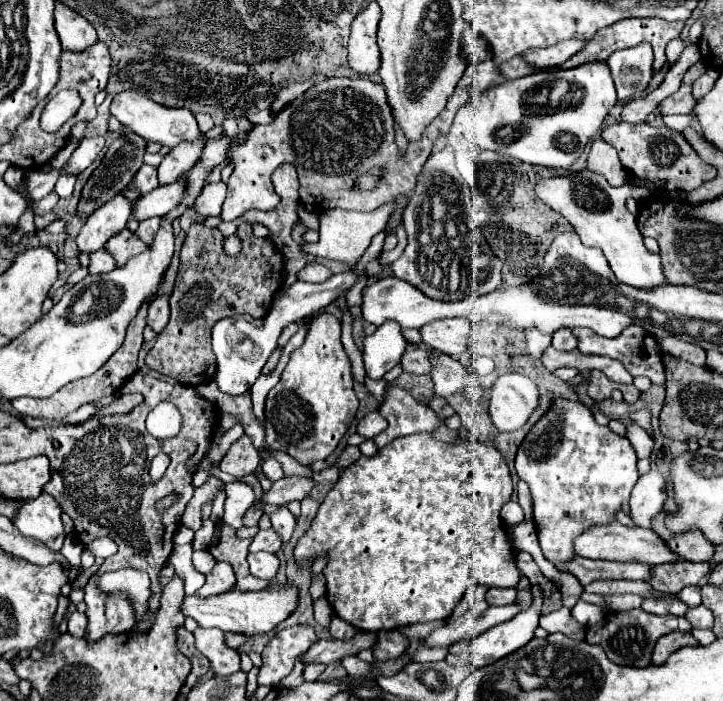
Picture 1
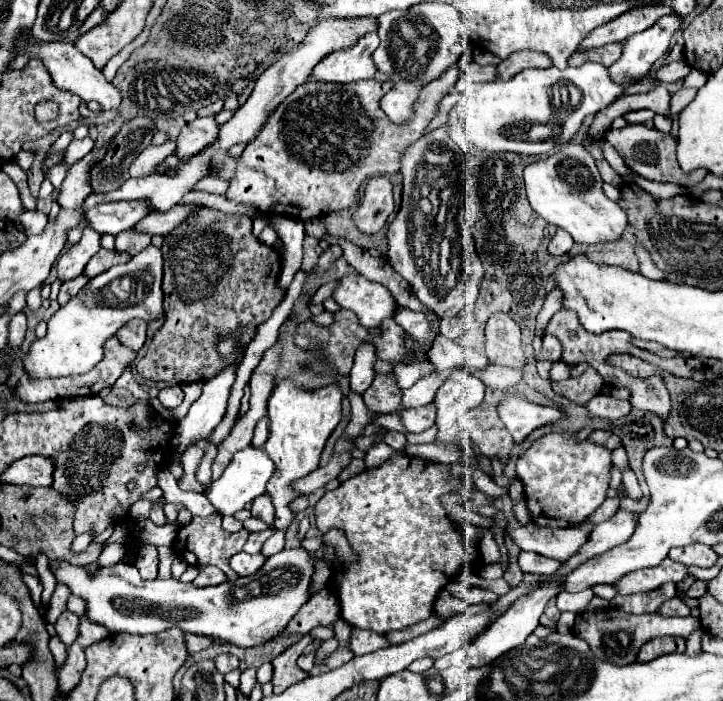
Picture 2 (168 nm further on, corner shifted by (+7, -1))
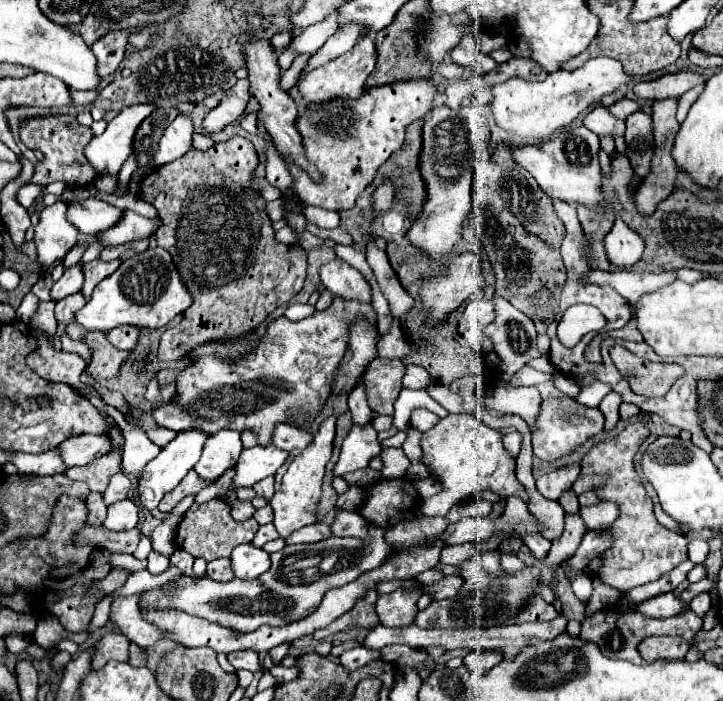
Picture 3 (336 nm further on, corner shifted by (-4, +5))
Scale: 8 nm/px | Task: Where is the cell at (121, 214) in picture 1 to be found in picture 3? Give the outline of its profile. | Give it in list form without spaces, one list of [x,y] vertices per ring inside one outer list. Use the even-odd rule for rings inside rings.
[[[77,264],[71,270],[65,270],[63,276],[53,284],[51,288],[51,300],[59,302],[75,292],[79,292],[83,286],[83,272],[81,272],[81,264]]]

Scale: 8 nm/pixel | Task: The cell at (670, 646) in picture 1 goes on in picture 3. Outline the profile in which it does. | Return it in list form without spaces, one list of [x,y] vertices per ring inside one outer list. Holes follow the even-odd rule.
[[[651,636],[639,644],[639,654],[645,662],[657,660],[683,660],[689,646],[683,638],[669,638],[669,636]]]

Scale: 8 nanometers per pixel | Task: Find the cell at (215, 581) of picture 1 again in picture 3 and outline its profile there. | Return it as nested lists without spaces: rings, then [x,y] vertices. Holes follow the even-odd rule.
[[[217,558],[217,560],[209,562],[205,576],[211,578],[211,580],[215,580],[215,582],[229,582],[231,578],[235,578],[233,570],[231,570],[229,558]]]

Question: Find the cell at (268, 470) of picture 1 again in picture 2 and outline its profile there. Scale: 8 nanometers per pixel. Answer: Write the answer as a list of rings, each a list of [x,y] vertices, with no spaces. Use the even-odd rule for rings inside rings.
[[[246,448],[234,454],[232,462],[228,464],[228,468],[224,470],[224,474],[212,482],[212,486],[204,492],[208,496],[208,500],[212,502],[212,506],[216,508],[216,512],[220,516],[232,516],[234,512],[246,508],[246,504],[250,504],[256,496],[266,492],[266,482],[270,480],[274,472],[274,464],[268,458],[268,454],[262,448]]]

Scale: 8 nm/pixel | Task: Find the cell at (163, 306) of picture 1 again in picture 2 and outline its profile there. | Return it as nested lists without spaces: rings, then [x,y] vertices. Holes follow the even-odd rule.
[[[130,320],[128,324],[124,324],[116,332],[116,336],[118,336],[118,340],[124,346],[128,346],[134,352],[138,352],[142,348],[142,344],[146,342],[146,330],[148,330],[148,322],[144,322],[144,320]]]

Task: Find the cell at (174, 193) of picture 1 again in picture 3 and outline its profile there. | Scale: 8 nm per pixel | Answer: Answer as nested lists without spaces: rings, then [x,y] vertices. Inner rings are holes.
[[[65,200],[67,220],[77,226],[83,234],[97,234],[111,228],[123,214],[123,210],[103,202],[103,200]]]

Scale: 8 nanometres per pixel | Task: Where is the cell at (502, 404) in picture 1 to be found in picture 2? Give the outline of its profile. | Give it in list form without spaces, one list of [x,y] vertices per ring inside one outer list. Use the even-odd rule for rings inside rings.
[[[508,392],[500,400],[496,410],[498,410],[500,420],[512,434],[514,442],[522,442],[538,426],[552,424],[552,422],[564,418],[564,414],[558,408],[534,404],[526,398],[520,398],[520,394],[512,394],[512,392]]]

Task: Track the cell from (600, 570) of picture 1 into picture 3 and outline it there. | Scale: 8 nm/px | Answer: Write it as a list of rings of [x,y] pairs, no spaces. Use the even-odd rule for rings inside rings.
[[[527,534],[527,538],[523,538],[523,542],[525,542],[527,548],[529,548],[535,556],[539,556],[539,558],[547,556],[547,552],[549,552],[549,548],[551,548],[551,542],[545,540],[543,536],[537,536],[537,534]]]

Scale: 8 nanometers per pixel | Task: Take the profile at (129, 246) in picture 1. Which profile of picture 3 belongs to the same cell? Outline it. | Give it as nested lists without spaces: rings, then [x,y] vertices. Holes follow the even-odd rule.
[[[93,260],[89,264],[83,264],[83,276],[85,276],[85,282],[83,282],[83,296],[85,296],[85,302],[91,298],[91,292],[93,288],[103,280],[107,278],[109,274],[113,274],[117,268],[119,268],[121,260],[113,260],[113,262],[101,262],[101,260]]]

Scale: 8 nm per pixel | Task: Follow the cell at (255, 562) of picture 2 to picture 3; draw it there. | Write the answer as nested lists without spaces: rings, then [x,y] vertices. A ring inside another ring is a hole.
[[[241,544],[231,554],[233,574],[241,580],[255,580],[269,568],[269,554],[253,544]]]

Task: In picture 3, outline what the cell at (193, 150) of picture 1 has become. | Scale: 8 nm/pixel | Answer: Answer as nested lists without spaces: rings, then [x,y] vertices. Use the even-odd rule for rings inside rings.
[[[239,80],[229,92],[225,92],[221,102],[205,116],[203,120],[205,134],[213,134],[225,128],[227,124],[235,122],[245,112],[247,102],[249,102],[249,82]]]

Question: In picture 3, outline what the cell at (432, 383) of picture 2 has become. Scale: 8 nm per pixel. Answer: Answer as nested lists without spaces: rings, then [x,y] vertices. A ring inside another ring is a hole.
[[[353,426],[351,432],[347,434],[343,448],[341,448],[341,456],[339,462],[335,466],[335,476],[343,476],[347,472],[353,470],[361,470],[367,468],[367,464],[381,456],[383,446],[377,440],[377,432],[373,430],[373,426]]]

